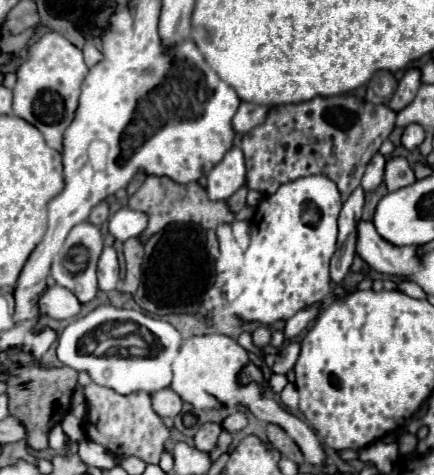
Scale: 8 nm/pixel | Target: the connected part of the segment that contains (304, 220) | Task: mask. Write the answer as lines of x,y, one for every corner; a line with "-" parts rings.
304,176
296,178
288,184
282,184
274,194
266,196
252,220
250,220
250,246
246,250
244,262
244,282
246,288
242,296
230,302
226,308
220,310
220,320
230,314
238,314
246,322
260,322
264,326
274,324
278,320
288,320
298,310
320,302
330,290
330,274
328,264
336,250
336,234
338,234
338,214
342,210
342,198
332,180
328,176

